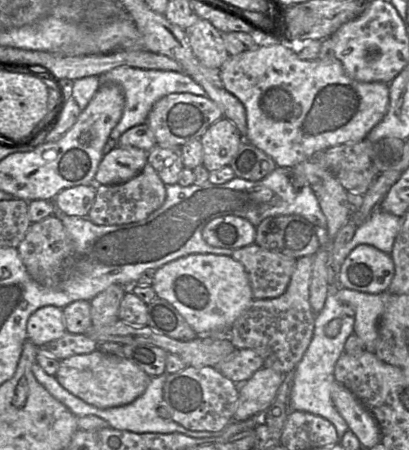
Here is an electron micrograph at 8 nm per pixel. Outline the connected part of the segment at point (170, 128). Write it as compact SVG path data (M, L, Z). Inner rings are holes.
M172 93L159 99L148 114L146 124L152 130L157 145L182 147L199 139L207 129L223 116L222 110L208 96L191 93Z

